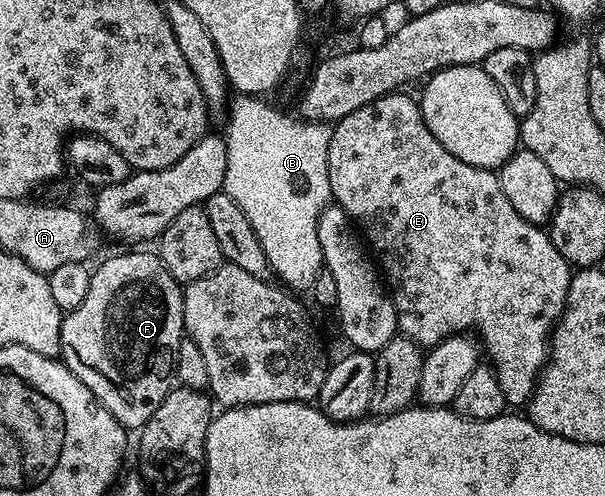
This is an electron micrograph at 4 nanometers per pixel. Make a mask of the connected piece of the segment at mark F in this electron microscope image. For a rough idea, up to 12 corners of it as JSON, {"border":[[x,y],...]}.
{"border":[[115,254],[61,324],[61,360],[125,428],[173,388],[183,292]]}

